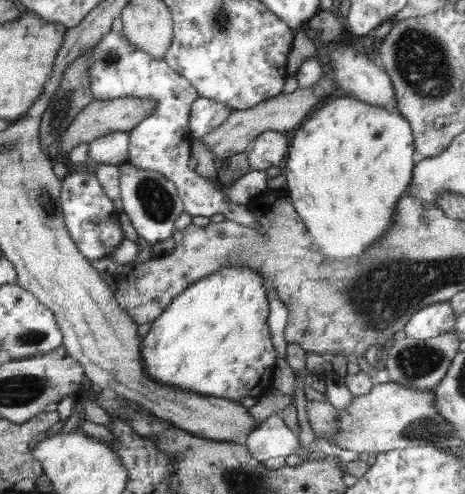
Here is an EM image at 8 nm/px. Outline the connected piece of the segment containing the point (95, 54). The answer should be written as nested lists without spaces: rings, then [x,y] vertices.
[[[108,31],[97,44],[92,46],[88,60],[90,61],[88,69],[90,71],[94,100],[108,101],[121,97],[133,97],[151,98],[155,101],[153,112],[128,133],[127,162],[129,164],[139,167],[141,170],[153,170],[165,175],[165,178],[168,178],[173,183],[173,186],[176,187],[180,197],[184,199],[184,209],[189,216],[205,216],[205,218],[209,218],[213,214],[222,214],[227,220],[237,222],[244,227],[253,227],[255,231],[261,231],[257,228],[255,216],[246,209],[246,205],[231,203],[218,181],[209,181],[207,178],[197,175],[194,170],[189,170],[187,166],[192,140],[188,132],[189,111],[191,110],[191,103],[198,97],[195,87],[188,79],[177,74],[163,59],[154,60],[150,58],[146,52],[138,50],[137,46],[133,46],[123,35],[113,31]]]

